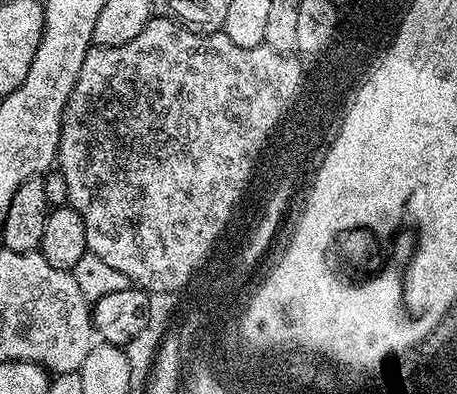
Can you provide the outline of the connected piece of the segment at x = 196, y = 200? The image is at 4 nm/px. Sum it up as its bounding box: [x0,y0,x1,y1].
[56,16,297,282]

